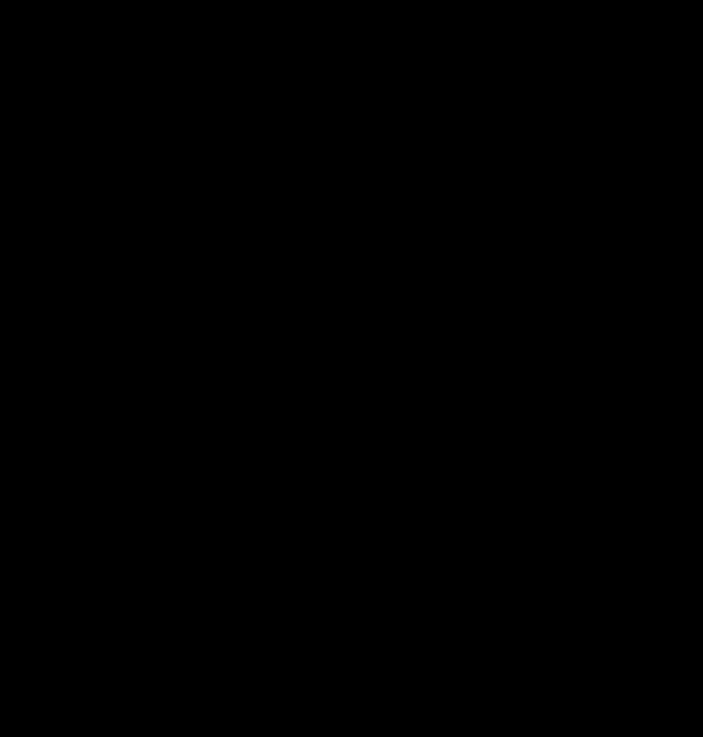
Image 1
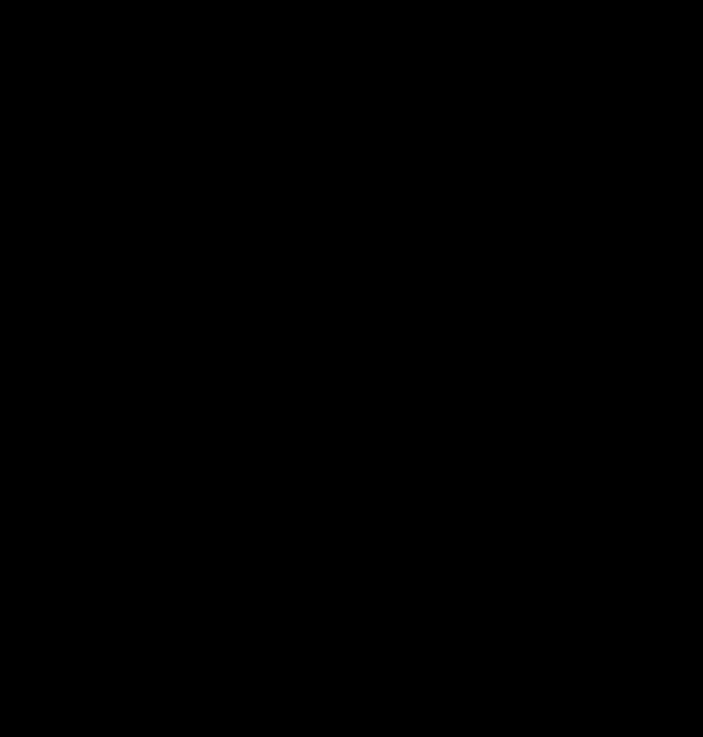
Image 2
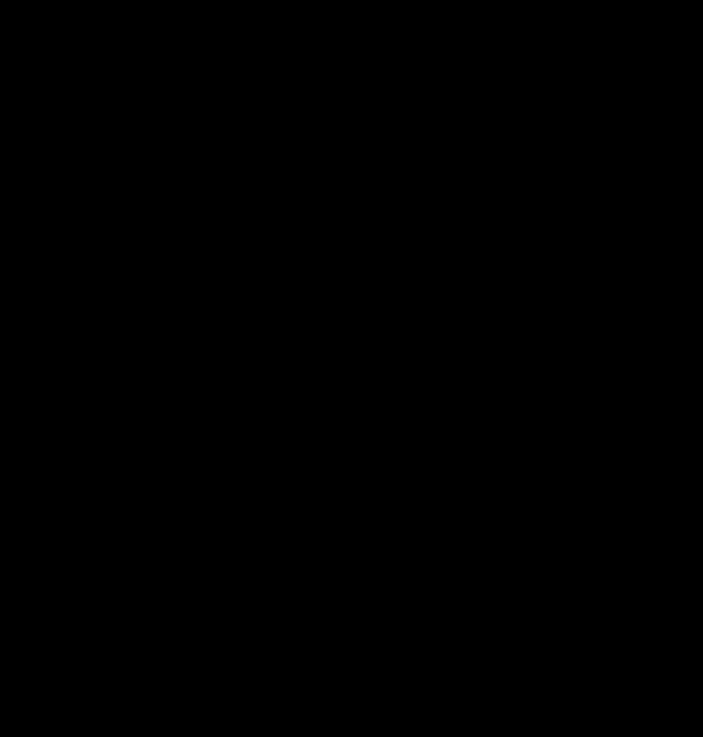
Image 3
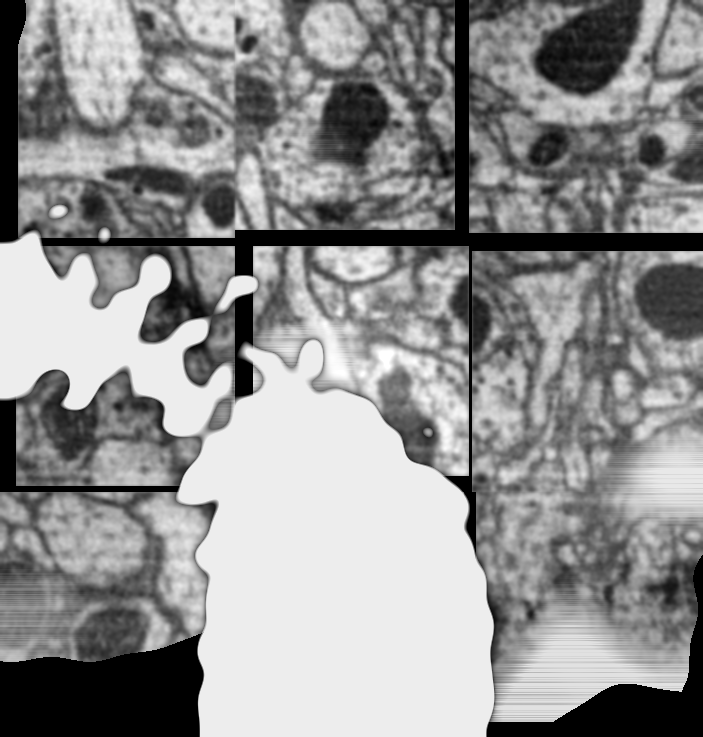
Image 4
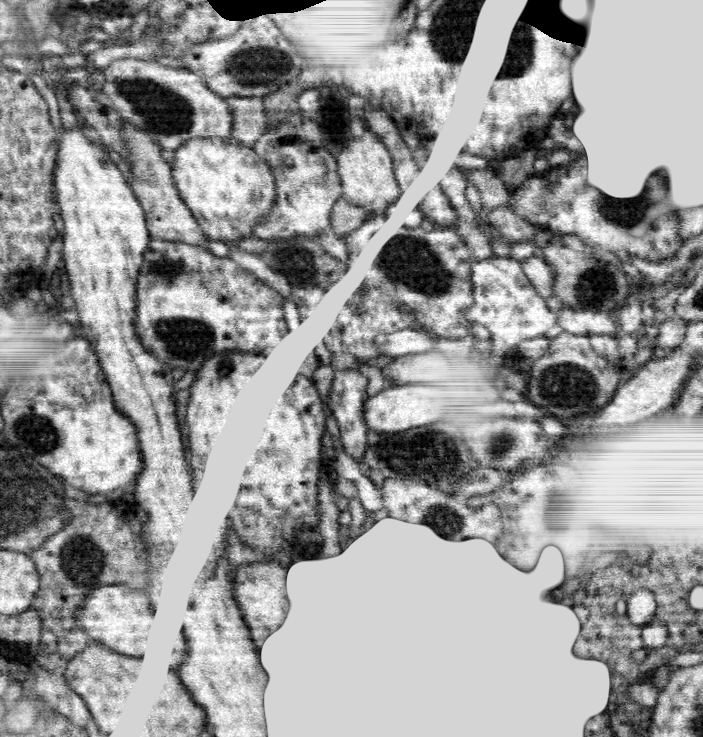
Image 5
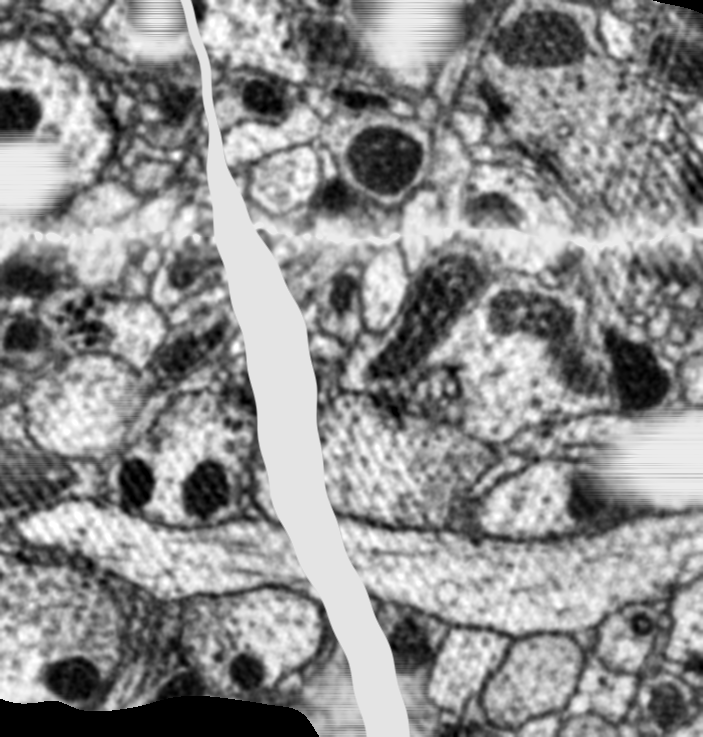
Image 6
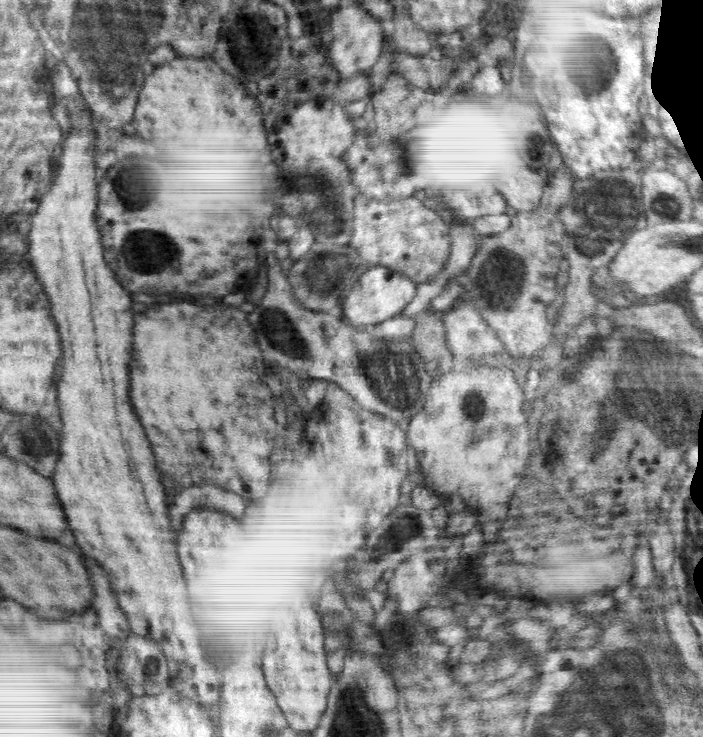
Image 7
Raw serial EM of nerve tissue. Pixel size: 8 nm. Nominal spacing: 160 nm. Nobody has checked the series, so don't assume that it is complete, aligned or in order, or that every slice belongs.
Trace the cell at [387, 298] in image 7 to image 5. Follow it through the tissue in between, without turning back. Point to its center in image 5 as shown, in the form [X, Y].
[396, 409]

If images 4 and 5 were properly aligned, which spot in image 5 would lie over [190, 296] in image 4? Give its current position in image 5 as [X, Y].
[194, 434]

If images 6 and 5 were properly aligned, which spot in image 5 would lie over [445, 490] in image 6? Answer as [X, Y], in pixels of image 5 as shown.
[284, 559]

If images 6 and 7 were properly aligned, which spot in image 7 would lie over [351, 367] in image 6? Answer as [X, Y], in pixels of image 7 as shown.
[280, 301]

